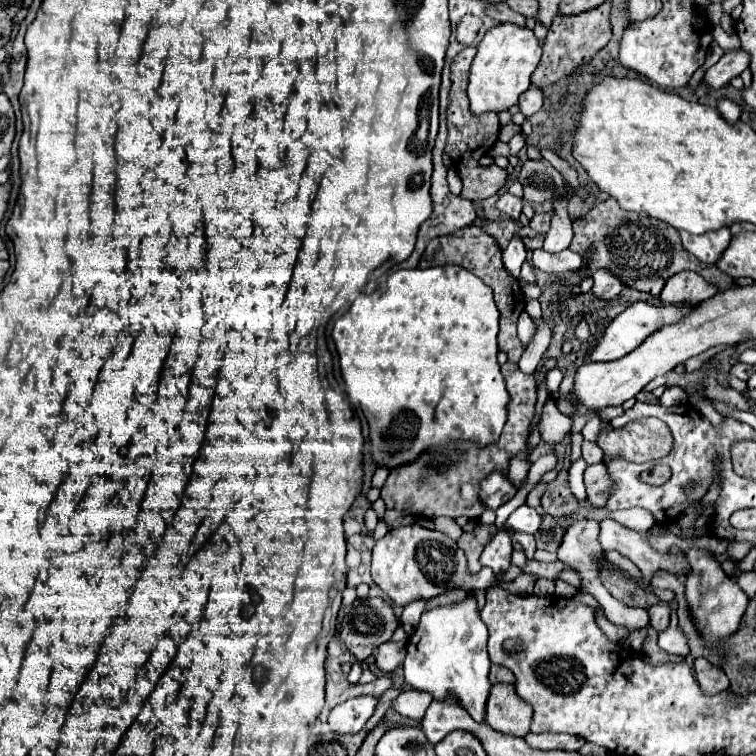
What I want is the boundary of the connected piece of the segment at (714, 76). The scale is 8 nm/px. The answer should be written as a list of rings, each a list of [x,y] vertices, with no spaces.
[[[742,48],[725,53],[716,63],[716,67],[710,67],[704,75],[706,83],[714,89],[720,89],[726,85],[732,77],[738,77],[744,69],[750,67],[750,56]]]

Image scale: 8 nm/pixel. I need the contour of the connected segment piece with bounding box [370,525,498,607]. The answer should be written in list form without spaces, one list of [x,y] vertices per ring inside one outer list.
[[[420,525],[390,529],[372,549],[370,575],[374,583],[392,599],[396,605],[408,605],[414,599],[430,599],[444,593],[448,587],[466,587],[468,591],[492,587],[496,575],[492,569],[482,567],[480,573],[470,575],[466,571],[466,557],[458,549],[456,541],[440,531],[432,531]]]

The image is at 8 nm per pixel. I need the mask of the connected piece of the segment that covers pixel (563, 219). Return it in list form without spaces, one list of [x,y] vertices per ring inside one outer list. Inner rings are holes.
[[[562,199],[554,201],[556,215],[552,215],[552,227],[546,233],[546,239],[542,245],[542,249],[548,253],[558,253],[558,251],[566,249],[572,241],[572,219],[568,217],[566,203],[568,201],[562,201]]]

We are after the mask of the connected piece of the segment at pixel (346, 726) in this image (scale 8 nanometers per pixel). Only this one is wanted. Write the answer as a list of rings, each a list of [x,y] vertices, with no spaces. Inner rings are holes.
[[[374,697],[348,699],[346,703],[340,703],[330,711],[328,727],[334,733],[358,733],[374,713],[376,703],[378,699]]]

